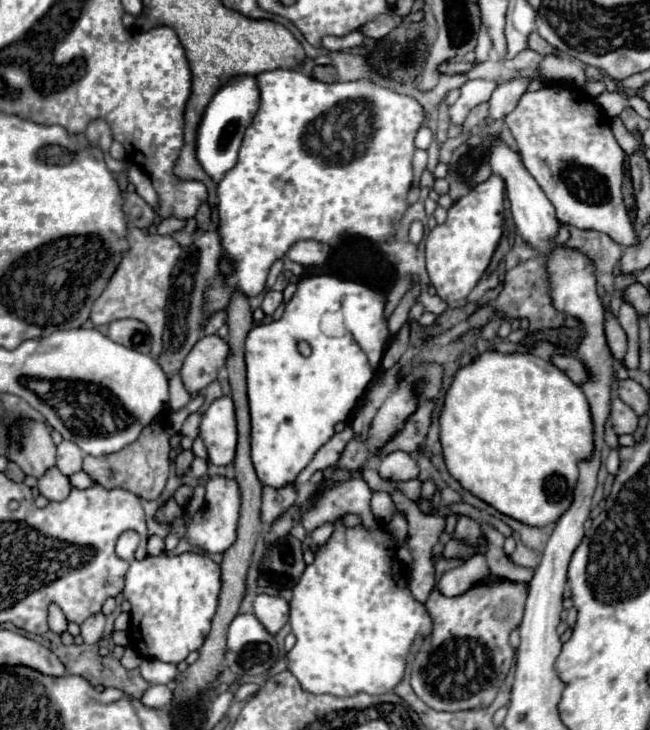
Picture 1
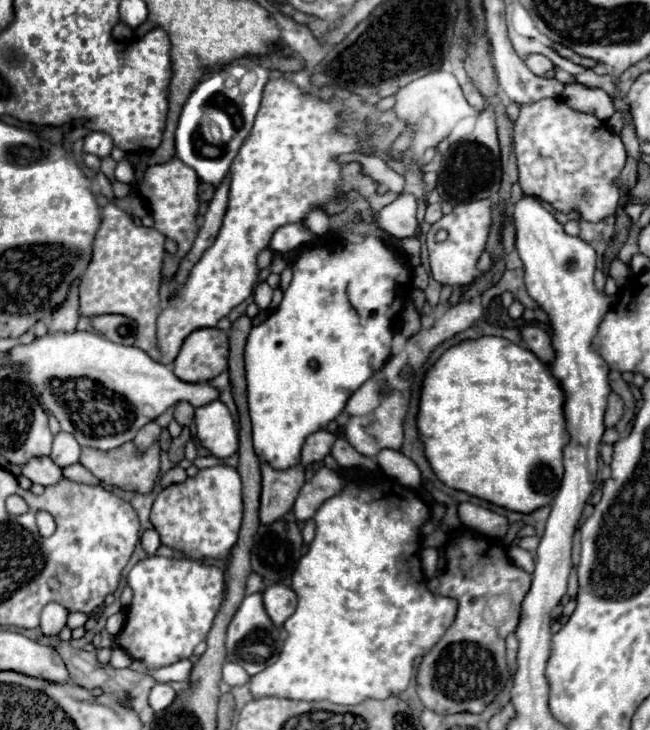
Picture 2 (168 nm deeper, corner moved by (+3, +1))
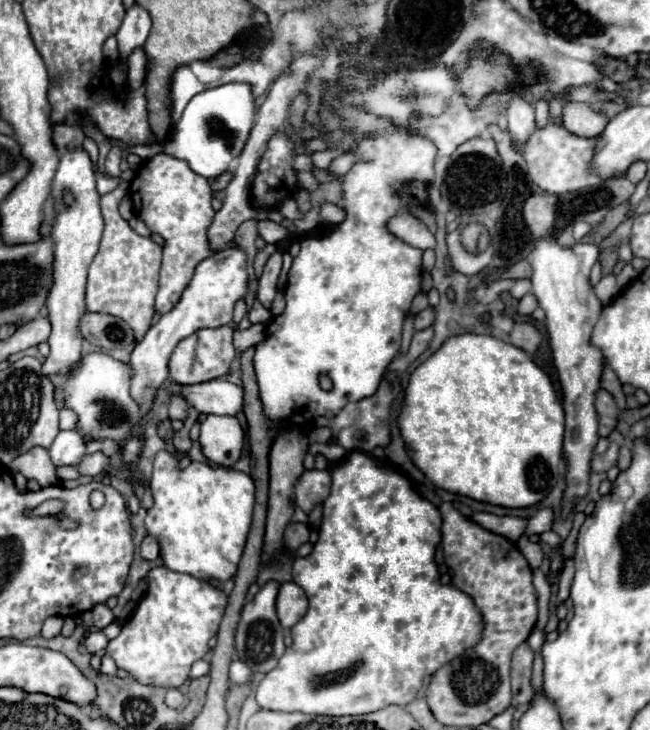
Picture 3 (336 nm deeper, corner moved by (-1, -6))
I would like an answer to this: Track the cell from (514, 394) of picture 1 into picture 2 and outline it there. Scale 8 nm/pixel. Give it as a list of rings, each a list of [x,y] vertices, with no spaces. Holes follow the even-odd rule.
[[[481,336],[477,340],[467,340],[457,346],[451,346],[427,372],[427,378],[423,382],[421,390],[421,404],[419,404],[419,416],[417,416],[417,428],[419,438],[425,444],[425,456],[437,474],[437,478],[461,492],[467,492],[471,496],[477,496],[481,500],[487,500],[491,504],[503,506],[513,512],[531,514],[543,506],[549,506],[557,494],[557,484],[563,478],[563,448],[569,444],[569,432],[565,426],[565,392],[561,388],[561,382],[551,374],[551,370],[527,348],[517,346],[505,338],[497,336]]]

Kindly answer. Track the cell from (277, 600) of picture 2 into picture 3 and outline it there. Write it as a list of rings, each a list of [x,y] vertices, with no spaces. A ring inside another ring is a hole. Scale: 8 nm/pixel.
[[[289,581],[281,585],[277,595],[277,615],[279,615],[281,627],[285,629],[293,627],[307,613],[307,607],[309,607],[307,595],[297,583]]]

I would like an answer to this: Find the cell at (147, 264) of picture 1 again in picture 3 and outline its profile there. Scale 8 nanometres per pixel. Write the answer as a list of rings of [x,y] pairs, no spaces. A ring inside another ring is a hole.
[[[121,181],[119,187],[101,197],[101,213],[105,219],[105,231],[101,237],[99,251],[89,265],[87,277],[87,311],[109,313],[121,317],[137,335],[137,341],[147,333],[151,319],[155,315],[155,295],[159,283],[159,267],[161,267],[161,245],[153,243],[149,237],[137,235],[129,223],[119,215],[119,201],[127,195],[129,183]]]

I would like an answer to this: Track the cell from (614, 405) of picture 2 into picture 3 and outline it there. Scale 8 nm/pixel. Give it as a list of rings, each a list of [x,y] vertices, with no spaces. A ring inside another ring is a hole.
[[[599,389],[595,393],[595,411],[599,415],[599,437],[607,437],[617,425],[617,405],[611,393]]]

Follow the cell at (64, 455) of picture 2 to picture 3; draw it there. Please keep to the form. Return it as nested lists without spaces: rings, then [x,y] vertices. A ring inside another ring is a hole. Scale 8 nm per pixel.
[[[59,431],[49,453],[55,465],[77,465],[85,455],[85,439],[77,431]]]

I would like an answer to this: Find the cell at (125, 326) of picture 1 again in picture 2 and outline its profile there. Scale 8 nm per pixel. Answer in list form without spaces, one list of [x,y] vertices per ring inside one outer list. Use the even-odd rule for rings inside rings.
[[[117,314],[95,316],[95,318],[91,318],[91,324],[99,334],[109,338],[111,342],[125,344],[125,346],[135,344],[137,324],[135,324],[135,320],[131,320],[127,316],[117,316]]]

